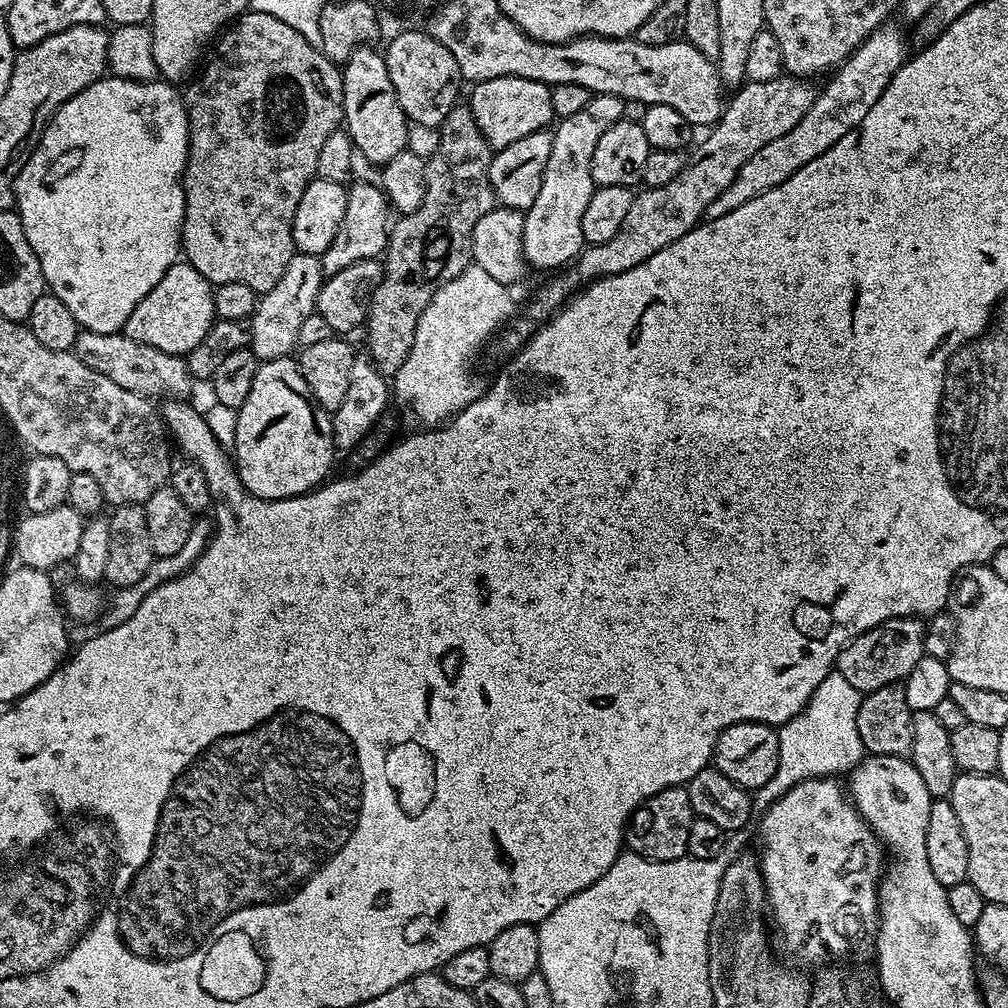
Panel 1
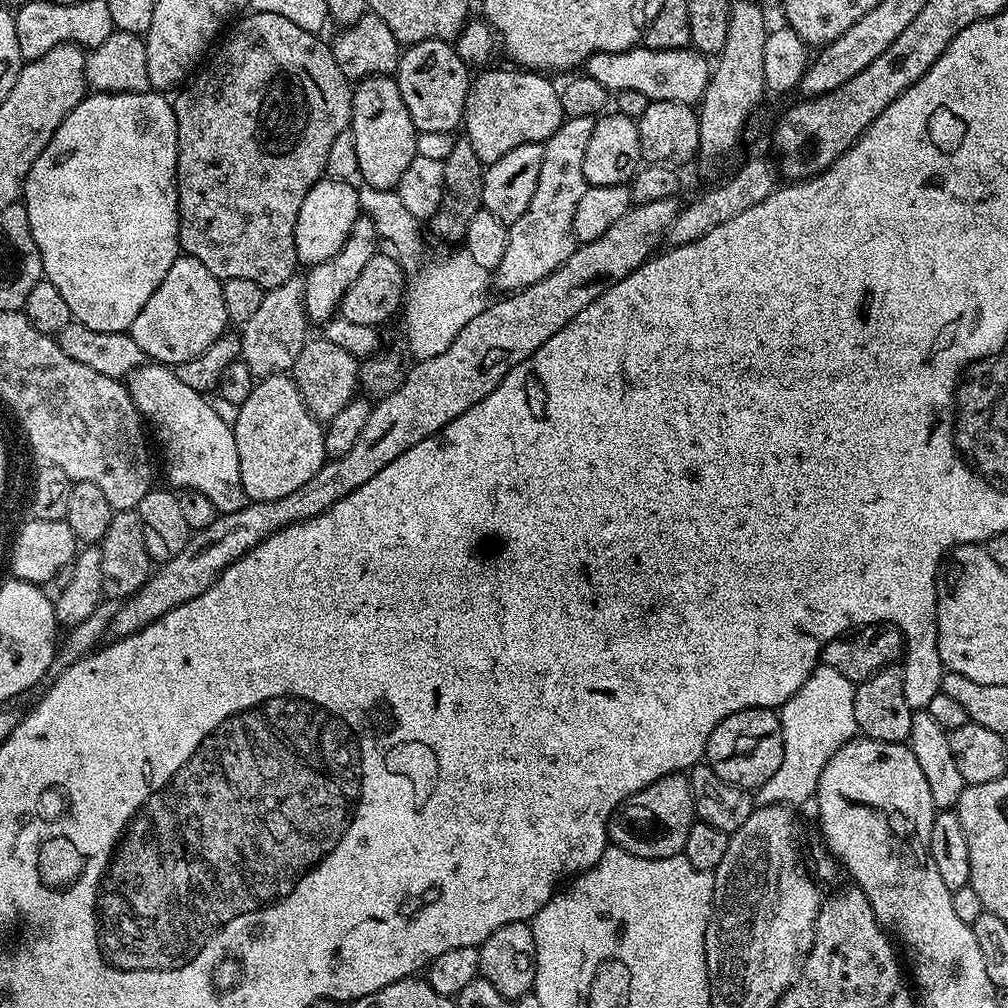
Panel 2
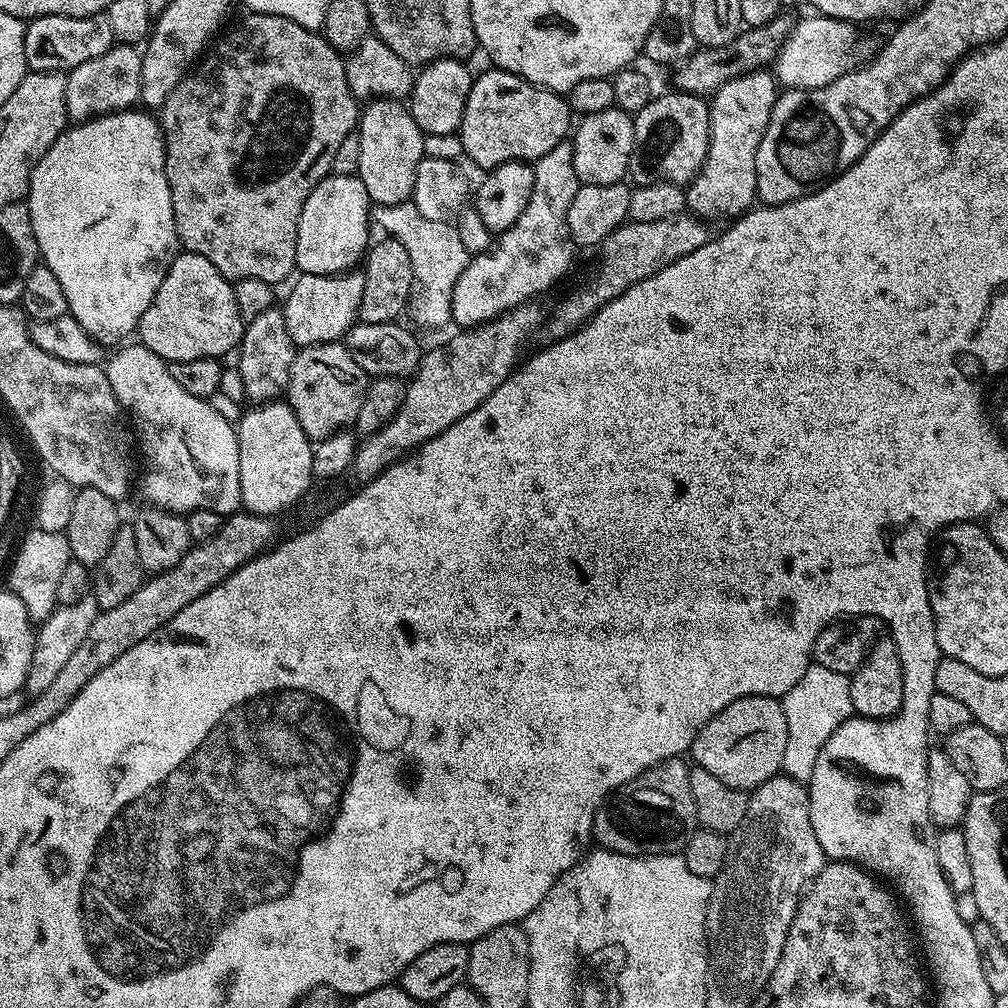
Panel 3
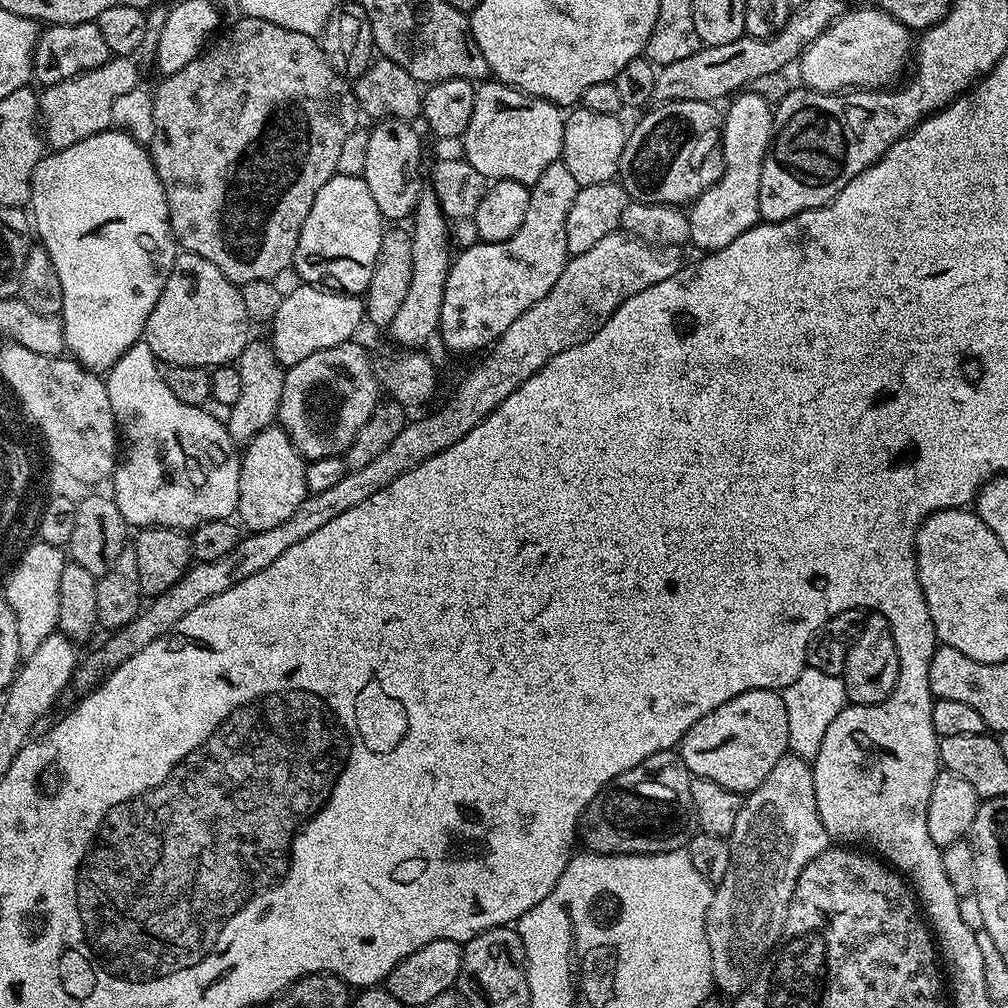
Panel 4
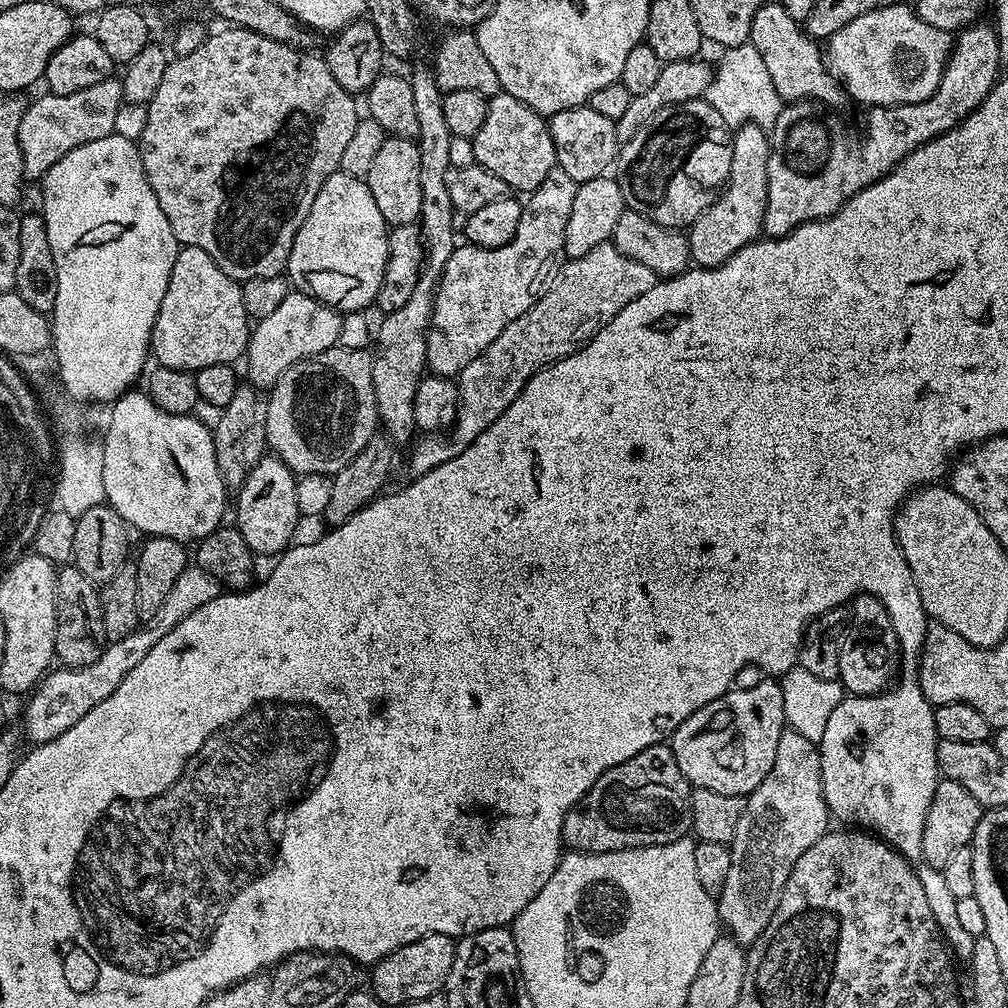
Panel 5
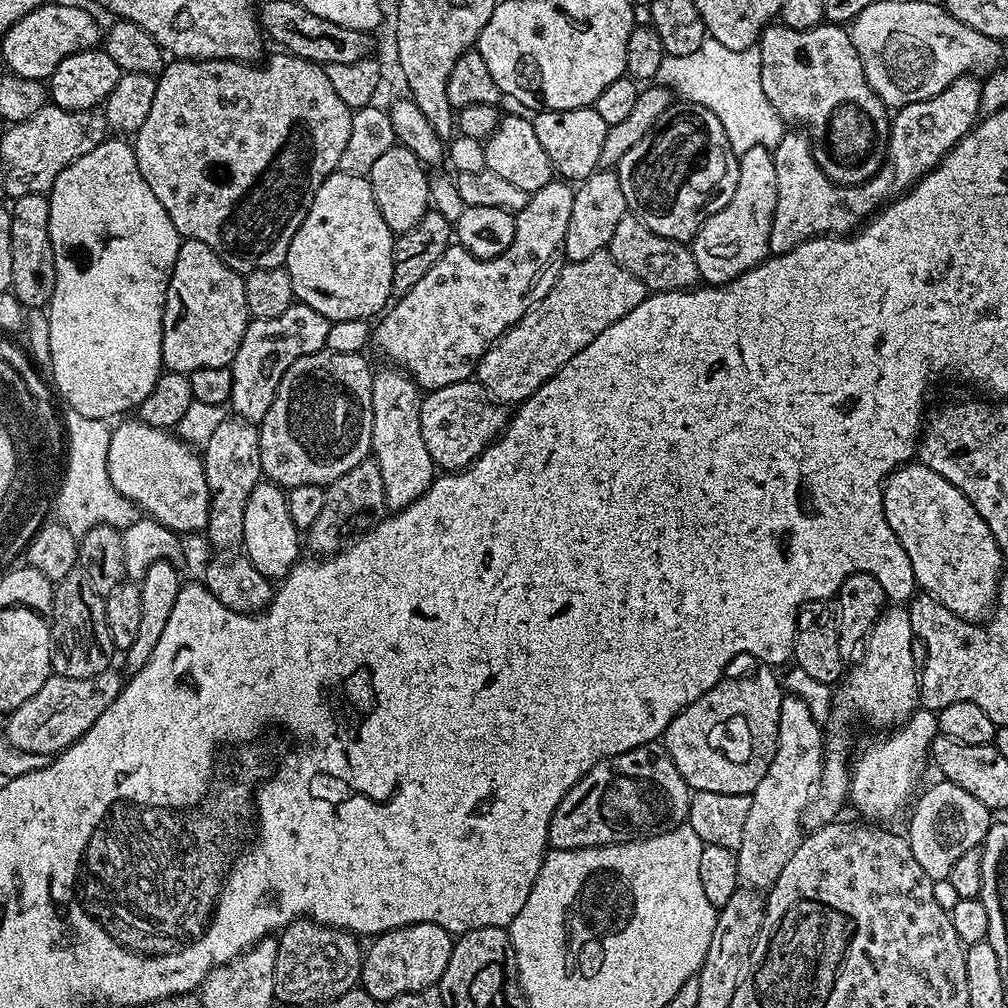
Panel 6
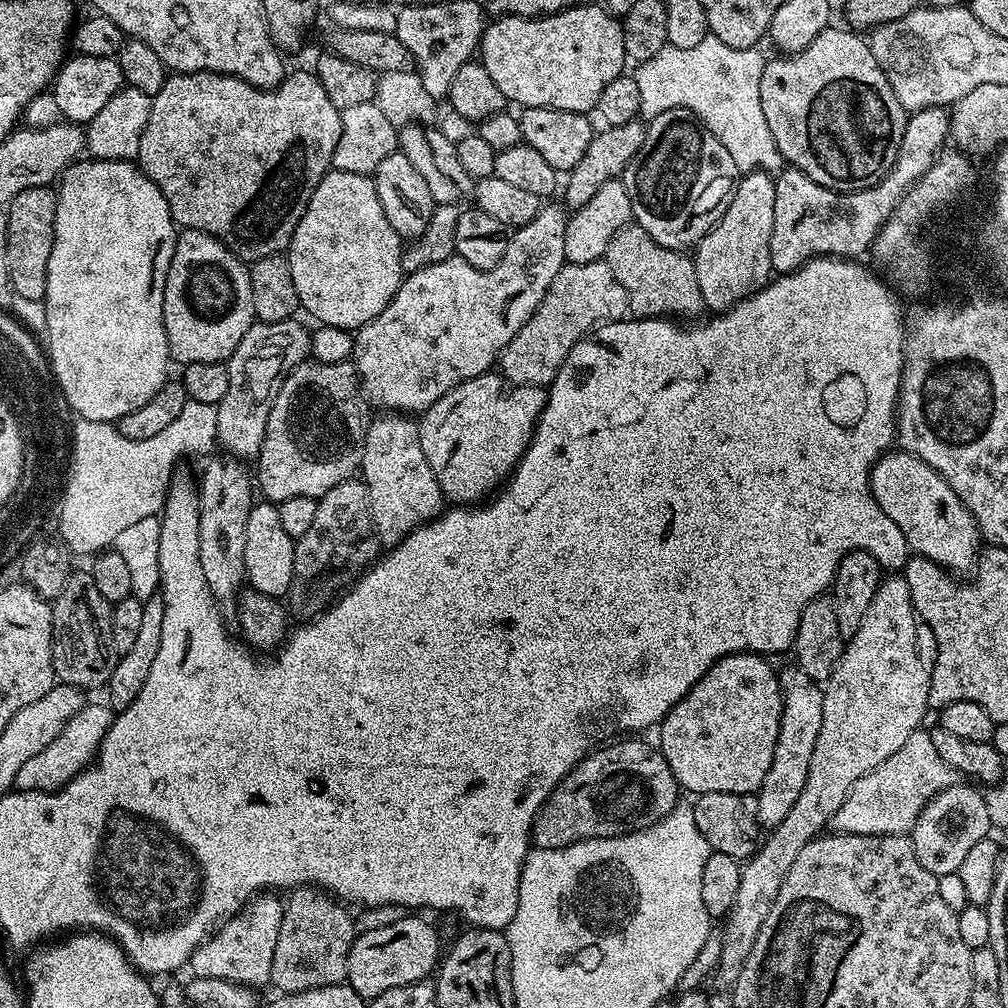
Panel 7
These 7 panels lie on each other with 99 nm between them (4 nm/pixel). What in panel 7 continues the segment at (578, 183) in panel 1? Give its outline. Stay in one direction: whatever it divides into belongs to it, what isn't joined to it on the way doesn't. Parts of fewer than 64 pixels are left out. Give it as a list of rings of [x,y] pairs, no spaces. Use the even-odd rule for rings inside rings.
[[[545,203],[533,220],[526,222],[526,226],[517,228],[511,233],[506,246],[506,254],[502,258],[502,262],[498,262],[498,266],[494,266],[490,270],[478,270],[474,266],[470,266],[470,262],[455,255],[446,258],[446,262],[426,266],[426,270],[409,272],[401,279],[400,288],[386,306],[386,310],[382,310],[382,314],[378,314],[378,318],[374,318],[363,324],[361,328],[355,329],[350,359],[356,366],[360,387],[363,388],[365,397],[373,405],[376,403],[380,410],[391,410],[396,414],[422,414],[427,408],[434,406],[434,402],[438,402],[438,398],[450,394],[450,390],[454,390],[454,386],[458,386],[475,376],[481,376],[499,361],[502,350],[510,342],[510,338],[514,338],[514,334],[518,334],[518,330],[522,330],[522,326],[526,326],[526,322],[532,317],[534,310],[538,310],[550,282],[554,282],[554,274],[558,274],[558,270],[566,263],[564,251],[566,250],[566,226],[568,225],[569,213],[559,203],[557,204]]]

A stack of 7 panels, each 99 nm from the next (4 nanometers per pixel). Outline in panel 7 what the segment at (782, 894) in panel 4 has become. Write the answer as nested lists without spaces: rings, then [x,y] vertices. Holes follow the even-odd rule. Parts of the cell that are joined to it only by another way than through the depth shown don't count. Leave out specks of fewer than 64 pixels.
[[[799,666],[791,667],[779,673],[782,707],[778,742],[774,746],[774,762],[770,762],[770,770],[756,796],[758,818],[768,830],[776,828],[778,822],[790,814],[790,806],[794,806],[798,794],[802,794],[810,770],[810,754],[814,754],[814,742],[818,742],[818,730],[822,730],[824,693],[821,685],[810,679]]]

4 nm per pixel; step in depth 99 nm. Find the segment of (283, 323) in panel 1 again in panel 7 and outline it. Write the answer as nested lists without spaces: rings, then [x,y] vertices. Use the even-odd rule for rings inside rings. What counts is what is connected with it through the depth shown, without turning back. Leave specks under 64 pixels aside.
[[[228,454],[219,455],[213,455],[207,461],[209,464],[205,466],[204,473],[198,476],[200,513],[196,527],[196,554],[202,562],[202,574],[206,574],[210,594],[217,605],[225,606],[228,603],[231,605],[239,597],[246,580],[246,518],[250,518],[254,503],[254,480],[249,469],[247,472],[240,465],[243,463],[239,459]]]

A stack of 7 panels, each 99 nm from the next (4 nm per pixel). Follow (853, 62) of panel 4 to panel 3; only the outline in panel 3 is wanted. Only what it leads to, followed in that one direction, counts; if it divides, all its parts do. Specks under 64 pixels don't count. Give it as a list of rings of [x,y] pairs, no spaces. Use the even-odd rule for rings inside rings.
[[[808,14],[805,20],[797,19],[792,33],[774,61],[774,75],[785,89],[821,88],[833,84],[844,72],[849,71],[852,51],[856,48],[856,32],[847,20],[835,20],[829,16]]]

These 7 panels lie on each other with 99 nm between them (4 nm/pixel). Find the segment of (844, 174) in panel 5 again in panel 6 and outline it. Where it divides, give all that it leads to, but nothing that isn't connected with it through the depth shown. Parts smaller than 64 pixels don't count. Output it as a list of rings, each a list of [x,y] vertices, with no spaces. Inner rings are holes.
[[[969,74],[958,77],[950,86],[946,86],[946,90],[942,90],[942,94],[934,94],[934,98],[926,98],[922,102],[905,104],[904,107],[895,109],[888,126],[888,149],[882,166],[869,180],[864,180],[861,184],[835,184],[818,166],[809,137],[800,130],[785,131],[782,142],[778,142],[772,152],[774,174],[778,174],[778,206],[774,206],[774,222],[770,226],[769,253],[789,252],[794,250],[794,246],[816,236],[843,236],[851,233],[885,204],[904,195],[916,181],[931,172],[970,129],[976,127],[982,112],[982,90],[981,81],[975,75]]]

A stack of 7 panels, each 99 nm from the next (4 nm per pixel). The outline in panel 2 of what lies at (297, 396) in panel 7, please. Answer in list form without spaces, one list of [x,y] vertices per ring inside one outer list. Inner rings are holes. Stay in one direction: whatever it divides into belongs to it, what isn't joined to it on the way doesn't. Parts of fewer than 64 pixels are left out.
[[[323,338],[309,339],[304,345],[302,354],[298,354],[298,362],[290,370],[310,414],[321,422],[334,418],[346,406],[346,402],[357,399],[360,383],[360,364],[357,357],[351,356],[342,346],[334,346],[334,342]]]

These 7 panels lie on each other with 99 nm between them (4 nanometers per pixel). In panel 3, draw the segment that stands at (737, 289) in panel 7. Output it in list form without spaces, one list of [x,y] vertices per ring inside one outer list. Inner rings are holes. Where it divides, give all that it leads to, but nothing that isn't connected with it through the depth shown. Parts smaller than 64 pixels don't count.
[[[768,70],[734,76],[712,93],[708,105],[708,157],[686,188],[686,208],[691,215],[705,222],[713,222],[719,216],[739,218],[757,203],[756,155],[777,95],[778,81]]]

